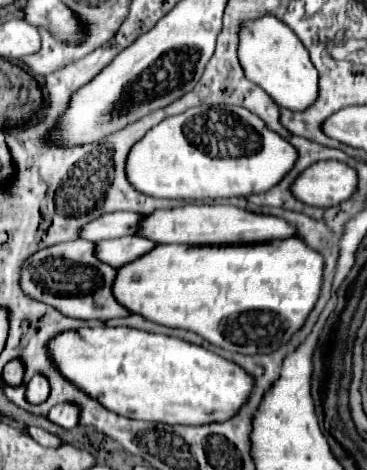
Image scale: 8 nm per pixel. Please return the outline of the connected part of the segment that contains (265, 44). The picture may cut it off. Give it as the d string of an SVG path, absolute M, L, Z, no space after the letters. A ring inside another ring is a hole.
M264 17L244 23L240 33L238 57L246 77L262 87L278 107L288 107L290 111L306 111L316 103L318 73L308 57L308 51L302 41L276 17Z

